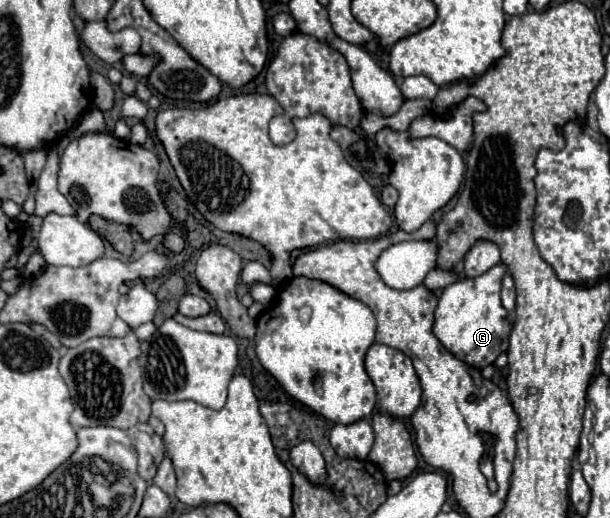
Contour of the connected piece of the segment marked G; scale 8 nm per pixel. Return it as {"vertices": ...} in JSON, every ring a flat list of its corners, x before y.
{"vertices":[[495,265,475,279,461,279,451,283,439,297,433,333,453,357,469,367,483,369,493,365,495,359,507,351,511,321,507,309,501,303,501,277,505,271,505,265]]}

